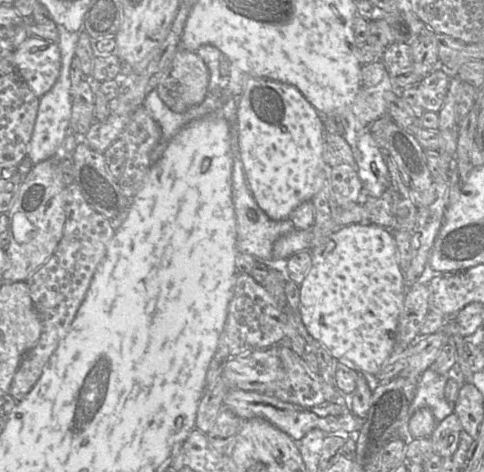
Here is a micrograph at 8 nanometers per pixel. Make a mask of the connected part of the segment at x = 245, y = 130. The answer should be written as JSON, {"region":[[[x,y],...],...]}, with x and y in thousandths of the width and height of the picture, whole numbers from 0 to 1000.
{"region":[[[529,165],[512,172],[500,201],[492,208],[490,263],[496,335],[502,343],[508,381],[525,422],[560,466],[581,468],[597,464],[601,449],[616,434],[628,426],[643,424],[645,417],[663,400],[669,383],[678,375],[680,356],[686,356],[678,352],[667,337],[667,290],[671,271],[665,250],[645,220],[610,182],[554,165]]]}

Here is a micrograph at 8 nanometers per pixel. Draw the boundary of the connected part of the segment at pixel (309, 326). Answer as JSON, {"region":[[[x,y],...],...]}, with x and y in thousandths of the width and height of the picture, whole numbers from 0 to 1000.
{"region":[[[767,472],[725,475],[702,483],[640,534],[645,561],[620,604],[618,663],[630,695],[696,767],[725,775],[740,790],[775,797],[814,744],[820,691],[841,617],[810,489]]]}

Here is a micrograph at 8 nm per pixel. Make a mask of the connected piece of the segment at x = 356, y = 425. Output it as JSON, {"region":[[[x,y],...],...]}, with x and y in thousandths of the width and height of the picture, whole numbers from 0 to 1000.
{"region":[[[473,826],[463,843],[463,864],[479,871],[500,890],[550,890],[612,936],[620,936],[620,932],[649,907],[665,911],[676,922],[733,922],[744,911],[750,892],[729,879],[721,862],[721,847],[713,839],[707,839],[707,850],[676,852],[659,860],[636,864],[581,850],[562,835]]]}

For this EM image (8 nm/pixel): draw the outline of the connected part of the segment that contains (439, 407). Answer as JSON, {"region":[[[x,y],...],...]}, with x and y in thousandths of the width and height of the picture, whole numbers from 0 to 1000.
{"region":[[[942,769],[924,792],[905,792],[886,778],[866,801],[855,845],[845,862],[845,886],[868,864],[886,864],[903,896],[938,873],[938,858],[919,843],[919,816],[926,803],[959,814],[957,790]]]}

